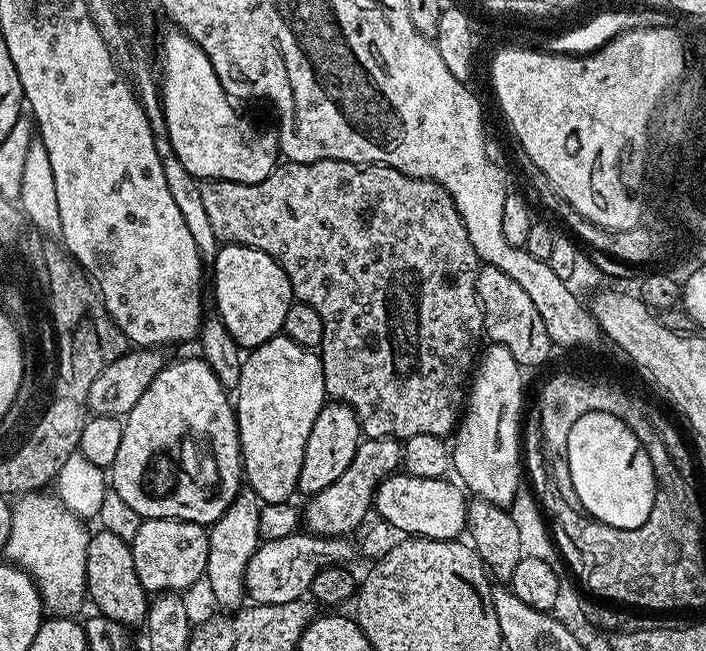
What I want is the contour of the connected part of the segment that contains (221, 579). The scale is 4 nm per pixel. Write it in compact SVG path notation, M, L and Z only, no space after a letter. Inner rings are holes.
M241 487L234 502L227 507L226 513L209 527L206 584L209 584L213 598L224 607L221 609L237 609L245 599L246 566L261 543L260 531L258 530L258 514L261 503L252 488Z

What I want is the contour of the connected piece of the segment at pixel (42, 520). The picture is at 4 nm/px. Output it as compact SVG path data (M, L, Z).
M47 491L29 492L12 504L12 529L10 538L2 552L17 568L23 568L36 582L40 590L40 599L44 601L45 609L53 617L77 615L83 604L86 604L86 566L88 565L88 546L90 543L89 529L84 529L85 521L70 511L60 499Z

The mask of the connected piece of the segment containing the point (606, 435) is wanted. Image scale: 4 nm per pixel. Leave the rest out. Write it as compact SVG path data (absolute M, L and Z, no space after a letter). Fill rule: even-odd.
M608 412L583 414L570 428L566 450L569 451L570 477L573 478L579 507L592 519L609 524L611 528L637 528L653 519L657 500L655 472L647 450L626 422Z

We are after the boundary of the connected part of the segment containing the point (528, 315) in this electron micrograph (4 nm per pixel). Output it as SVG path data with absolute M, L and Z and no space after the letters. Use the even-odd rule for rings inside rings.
M481 267L476 273L476 297L484 309L483 335L491 343L506 346L525 369L547 362L548 355L554 351L552 339L546 334L546 326L542 326L538 310L534 310L534 302L530 302L526 290L522 290L510 274L502 274L497 268Z

